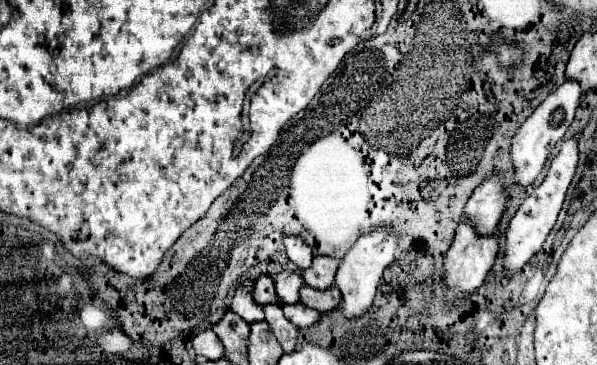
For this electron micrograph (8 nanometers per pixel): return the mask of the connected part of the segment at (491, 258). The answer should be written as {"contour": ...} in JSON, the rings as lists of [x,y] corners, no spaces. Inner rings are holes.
{"contour":[[[464,219],[458,225],[454,243],[452,243],[452,247],[450,247],[450,251],[446,253],[446,259],[444,259],[444,279],[446,279],[446,285],[450,287],[448,299],[452,299],[452,301],[460,299],[460,297],[472,293],[474,289],[478,289],[484,283],[488,271],[494,265],[496,253],[498,253],[498,233],[478,235],[476,229],[470,225],[470,221]]]}

